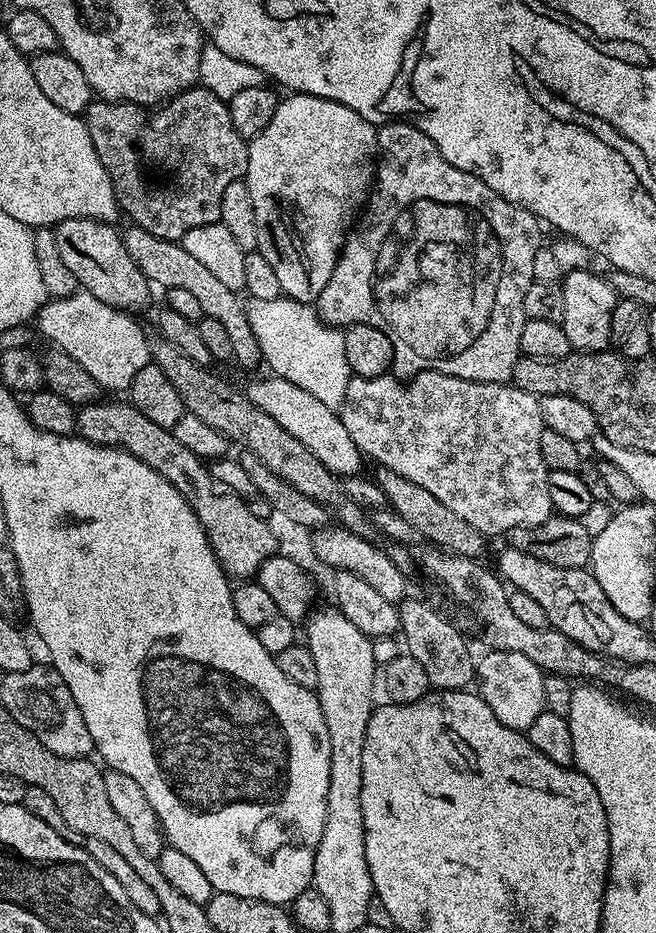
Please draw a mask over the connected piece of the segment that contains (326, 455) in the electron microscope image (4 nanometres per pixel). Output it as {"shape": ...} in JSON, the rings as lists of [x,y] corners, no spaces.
{"shape":[[[265,375],[265,380],[252,380],[246,387],[248,401],[270,414],[286,434],[291,434],[326,466],[338,478],[345,476],[361,475],[363,464],[366,464],[366,457],[360,451],[360,447],[350,438],[346,426],[342,426],[339,415],[326,402],[318,402],[314,394],[302,390],[302,386],[294,386],[294,382],[286,382],[281,376]]]}

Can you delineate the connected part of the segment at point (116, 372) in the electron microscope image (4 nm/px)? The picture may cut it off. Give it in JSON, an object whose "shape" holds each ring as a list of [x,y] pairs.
{"shape":[[[83,290],[72,296],[49,299],[36,316],[36,323],[51,345],[70,354],[99,382],[101,389],[120,392],[127,391],[134,375],[150,360],[150,342],[135,320],[129,313],[118,311]]]}

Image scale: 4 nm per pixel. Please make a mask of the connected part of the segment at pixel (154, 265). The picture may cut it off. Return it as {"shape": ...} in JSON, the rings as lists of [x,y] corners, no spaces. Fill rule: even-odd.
{"shape":[[[135,226],[123,229],[122,235],[126,250],[130,250],[130,258],[138,262],[138,268],[142,270],[142,274],[146,274],[149,285],[156,287],[157,284],[161,290],[186,290],[196,295],[204,314],[226,326],[230,342],[234,345],[235,363],[240,363],[244,368],[252,368],[256,363],[261,363],[260,347],[254,338],[254,330],[250,330],[248,310],[245,301],[240,301],[238,293],[224,285],[206,265],[197,262],[177,241],[163,240]]]}

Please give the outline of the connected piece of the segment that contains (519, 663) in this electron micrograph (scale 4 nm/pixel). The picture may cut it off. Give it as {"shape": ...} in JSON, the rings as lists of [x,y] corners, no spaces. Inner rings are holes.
{"shape":[[[485,651],[484,657],[479,657],[475,679],[480,680],[478,694],[494,710],[494,718],[502,722],[502,726],[510,726],[515,732],[527,733],[534,718],[545,712],[545,692],[542,691],[542,682],[545,673],[540,671],[526,654],[514,654],[513,652]]]}

